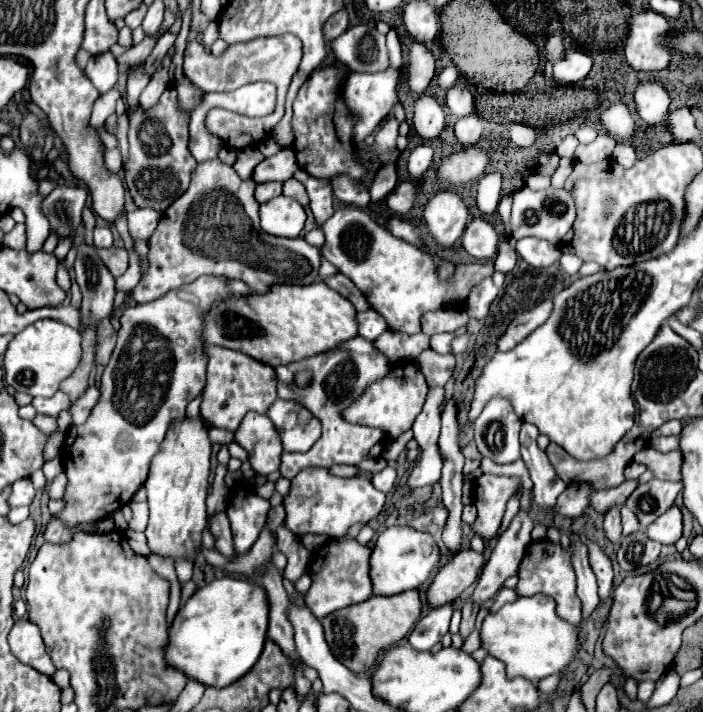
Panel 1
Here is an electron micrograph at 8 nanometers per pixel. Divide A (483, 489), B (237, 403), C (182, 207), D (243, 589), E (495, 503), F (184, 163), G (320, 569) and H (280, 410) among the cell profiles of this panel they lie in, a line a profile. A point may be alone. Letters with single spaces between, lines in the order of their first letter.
A E
B
C
D
F
G
H

